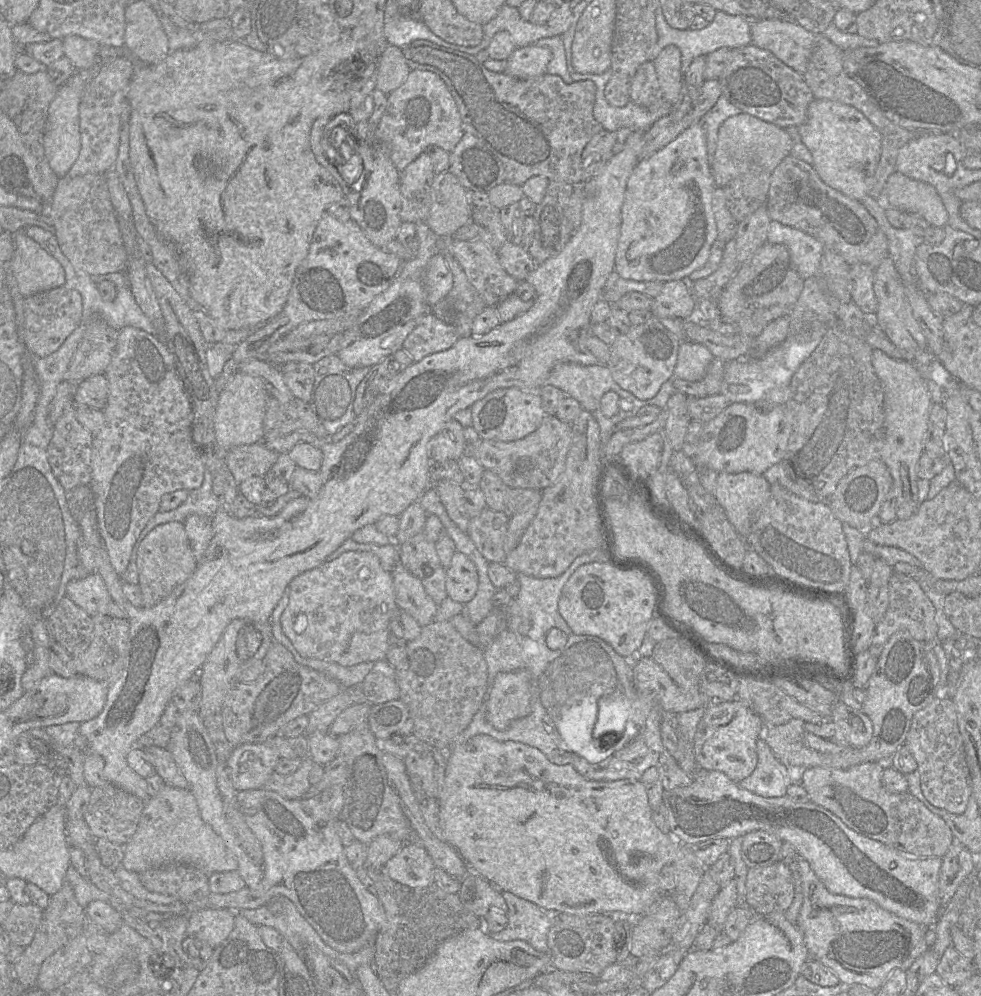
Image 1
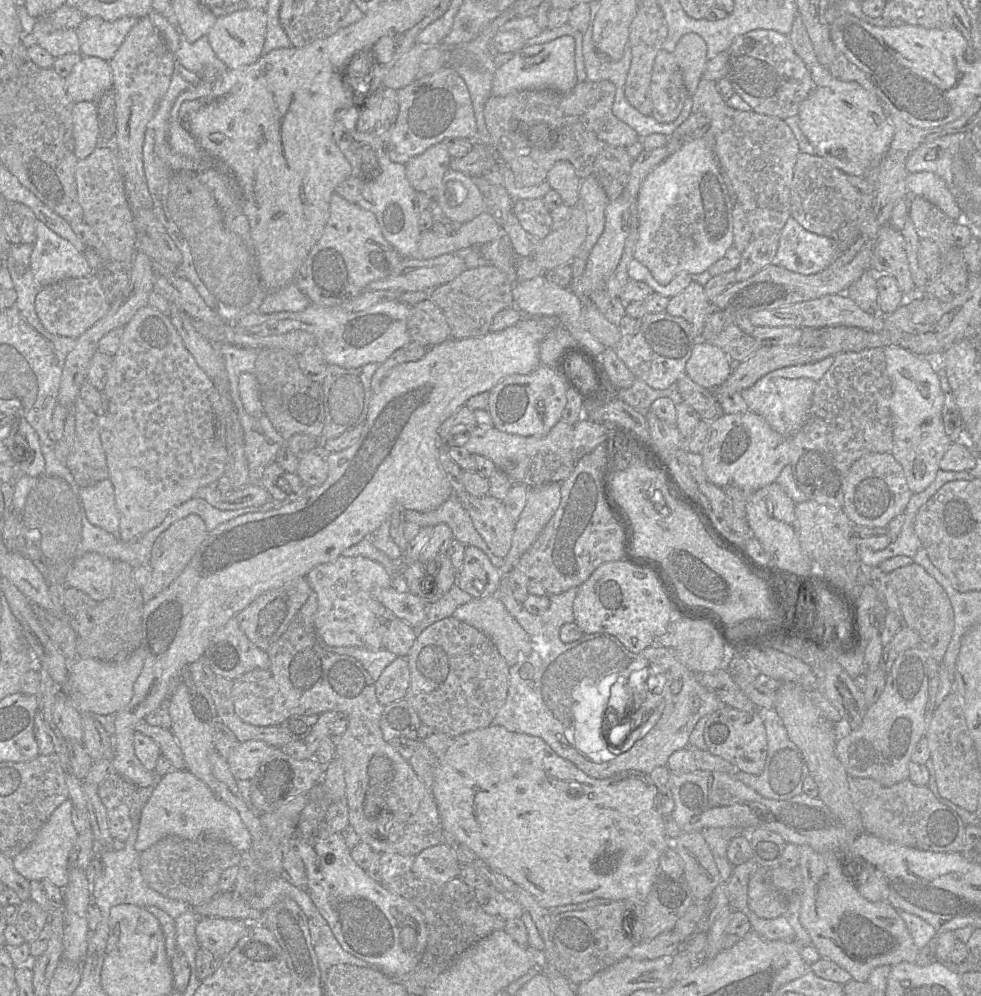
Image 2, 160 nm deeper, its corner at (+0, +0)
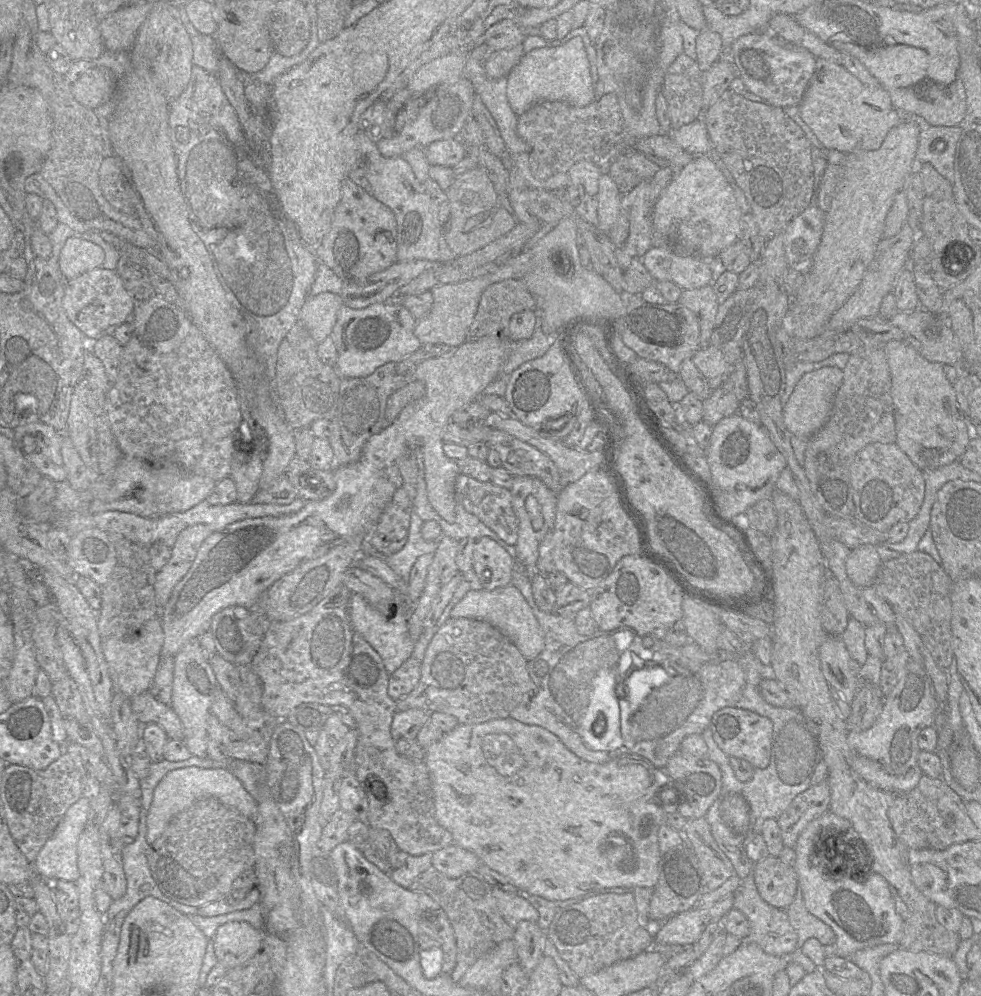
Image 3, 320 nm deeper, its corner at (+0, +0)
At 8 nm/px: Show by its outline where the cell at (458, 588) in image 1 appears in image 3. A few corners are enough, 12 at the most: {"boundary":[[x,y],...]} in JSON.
{"boundary":[[489,537],[476,540],[473,571],[482,589],[512,583],[515,557]]}

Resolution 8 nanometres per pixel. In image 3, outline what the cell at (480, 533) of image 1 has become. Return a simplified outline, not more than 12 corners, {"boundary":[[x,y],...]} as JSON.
{"boundary":[[459,474],[455,500],[506,544],[518,540],[511,491]]}

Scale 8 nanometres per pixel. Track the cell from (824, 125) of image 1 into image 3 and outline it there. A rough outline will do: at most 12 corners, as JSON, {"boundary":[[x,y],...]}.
{"boundary":[[822,57],[799,104],[823,149],[879,149],[900,123],[882,87]]}

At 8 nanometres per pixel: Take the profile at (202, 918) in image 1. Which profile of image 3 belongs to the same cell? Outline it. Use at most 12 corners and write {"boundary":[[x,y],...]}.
{"boundary":[[228,922],[211,939],[227,969],[263,949],[262,934],[246,922]]}

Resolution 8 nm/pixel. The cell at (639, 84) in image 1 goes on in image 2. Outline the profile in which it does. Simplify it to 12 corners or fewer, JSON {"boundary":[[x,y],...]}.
{"boundary":[[661,50],[650,84],[652,117],[675,121],[690,97],[673,53]]}

